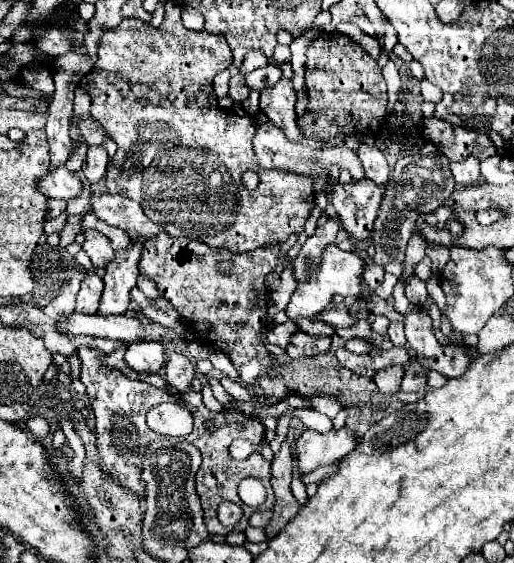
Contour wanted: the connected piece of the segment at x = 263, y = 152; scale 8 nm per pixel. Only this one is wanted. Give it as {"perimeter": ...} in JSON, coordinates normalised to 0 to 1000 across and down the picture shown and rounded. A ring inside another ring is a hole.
{"perimeter":[[[518,217],[518,220],[510,220],[502,227],[498,245],[494,245],[494,270],[498,270],[502,295],[510,295],[518,302],[553,302],[553,306],[572,306],[572,309],[588,309],[588,313],[603,316],[607,320],[607,334],[611,334],[615,345],[630,341],[642,330],[642,323],[646,323],[642,298],[646,295],[654,295],[658,302],[681,302],[689,320],[704,320],[708,316],[704,291],[700,291],[693,270],[681,266],[677,259],[658,256],[658,259],[607,263],[599,256],[560,249],[560,242],[537,220],[529,220],[529,217]]]}

